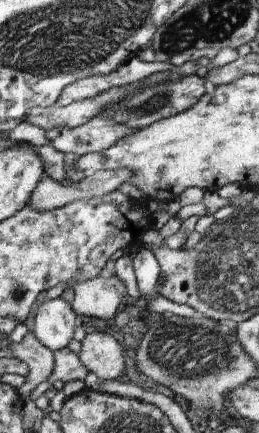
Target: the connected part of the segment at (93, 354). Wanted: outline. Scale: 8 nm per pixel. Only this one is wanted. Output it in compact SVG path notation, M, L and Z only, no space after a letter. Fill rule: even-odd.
M96 330L85 335L80 342L80 351L77 356L88 372L93 372L103 382L111 382L116 379L125 380L123 359L132 359L134 362L135 351L135 348L130 347L123 351L110 332Z

